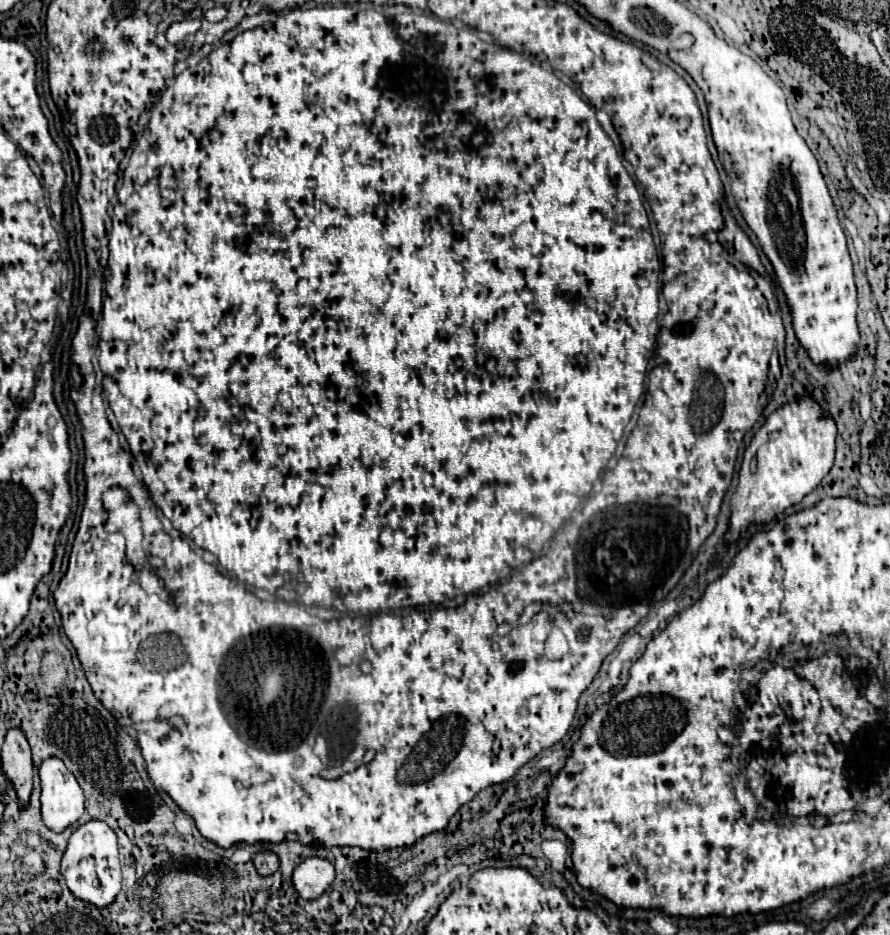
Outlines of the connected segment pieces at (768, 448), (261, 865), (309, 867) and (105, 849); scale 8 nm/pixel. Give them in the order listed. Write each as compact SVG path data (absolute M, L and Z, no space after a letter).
M800 398L770 414L744 452L738 488L732 496L730 528L724 534L724 546L738 542L750 524L768 524L772 518L810 494L830 472L834 464L834 448L836 424L822 416L820 404L812 398Z
M258 852L254 856L254 866L260 876L270 876L278 870L278 856L274 852Z
M306 858L294 870L292 882L304 900L314 900L334 882L334 866L324 858Z
M90 820L88 824L82 824L68 840L68 848L62 858L62 876L66 880L66 886L74 896L80 900L86 900L94 904L96 908L104 908L114 902L116 894L120 892L120 860L118 860L118 844L116 834L106 822Z

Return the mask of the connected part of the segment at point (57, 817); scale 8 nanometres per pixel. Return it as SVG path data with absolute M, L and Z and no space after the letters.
M58 758L40 766L42 820L52 832L64 832L84 814L84 794L74 774Z

